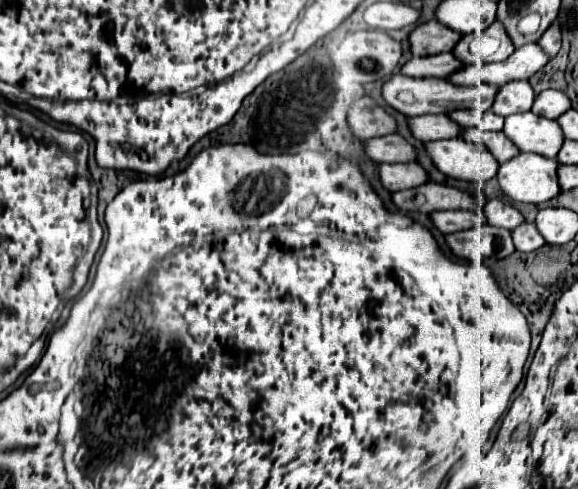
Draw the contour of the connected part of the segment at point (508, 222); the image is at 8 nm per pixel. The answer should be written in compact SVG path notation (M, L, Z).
M488 200L484 206L486 218L490 226L498 226L498 228L506 228L506 230L514 230L518 228L518 224L524 224L524 216L510 204L502 202L502 200Z

